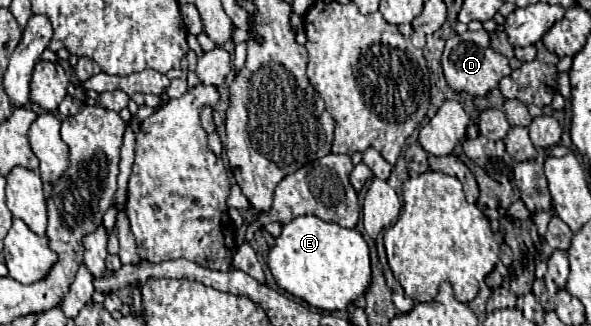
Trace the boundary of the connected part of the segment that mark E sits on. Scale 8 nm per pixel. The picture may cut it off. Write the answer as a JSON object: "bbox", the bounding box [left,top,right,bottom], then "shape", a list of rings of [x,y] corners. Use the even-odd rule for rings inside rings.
{"bbox":[269,216,371,310],"shape":[[[299,216],[283,226],[281,236],[275,240],[275,246],[269,250],[269,268],[285,292],[295,298],[305,300],[309,306],[319,310],[345,310],[353,304],[361,294],[367,292],[371,282],[371,262],[369,262],[369,246],[357,230],[343,228],[335,222],[323,222],[315,216]]]}

